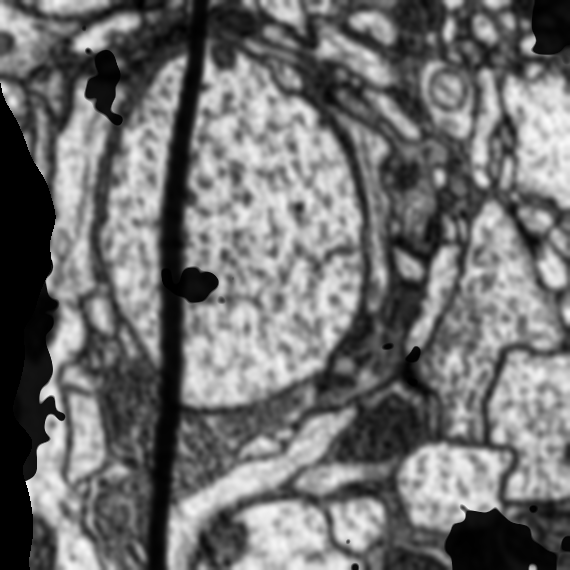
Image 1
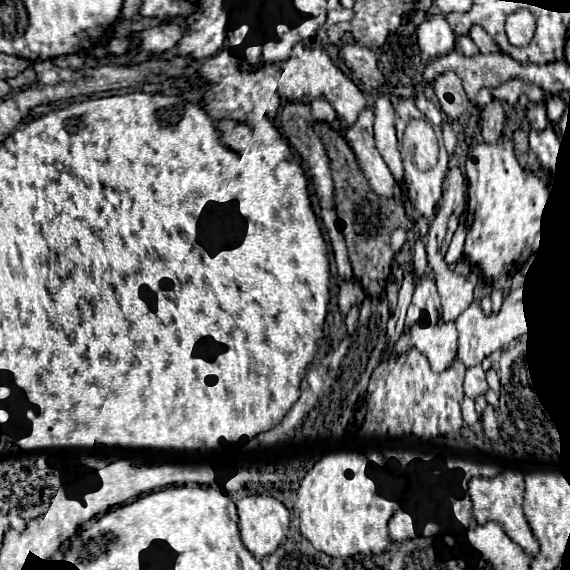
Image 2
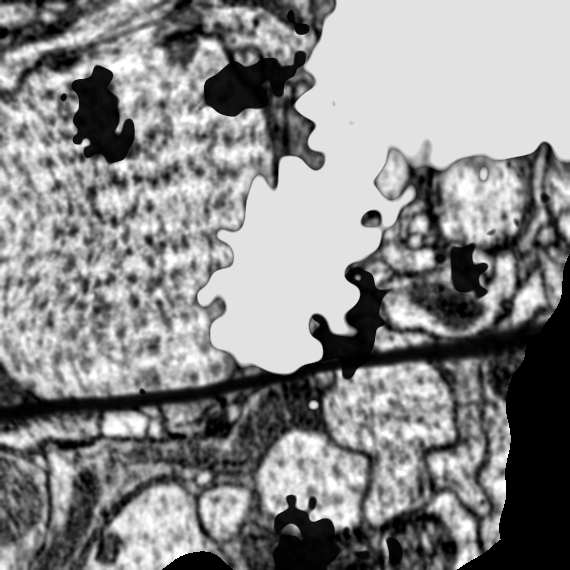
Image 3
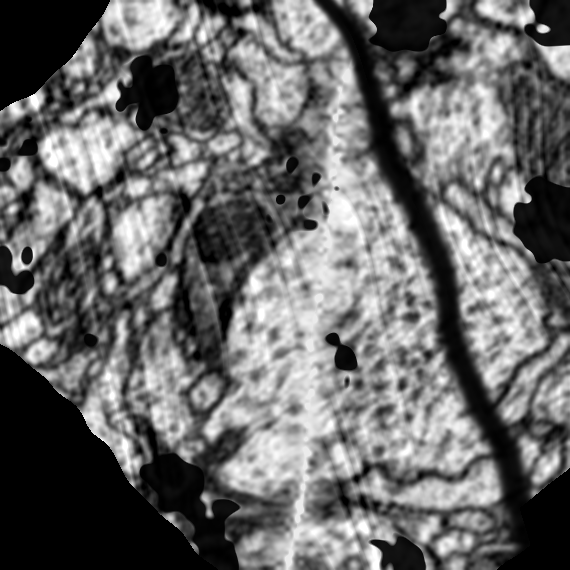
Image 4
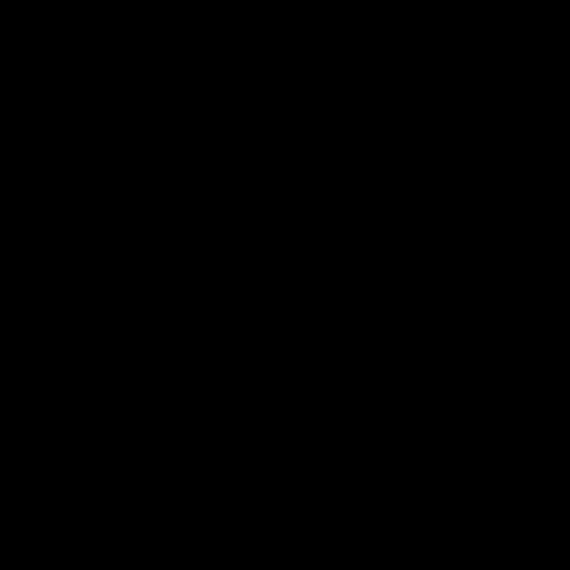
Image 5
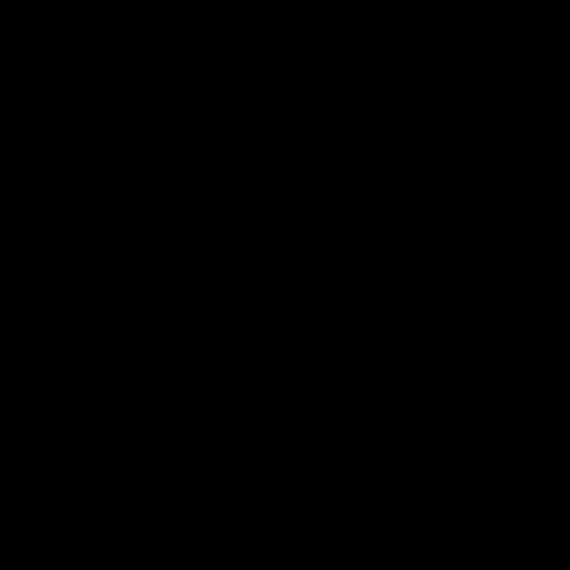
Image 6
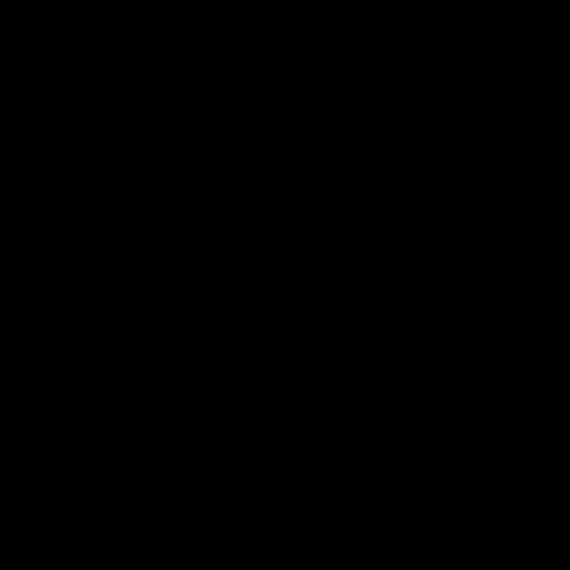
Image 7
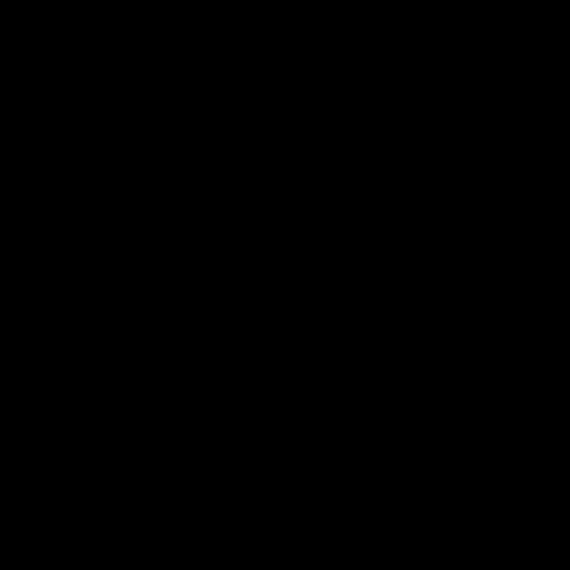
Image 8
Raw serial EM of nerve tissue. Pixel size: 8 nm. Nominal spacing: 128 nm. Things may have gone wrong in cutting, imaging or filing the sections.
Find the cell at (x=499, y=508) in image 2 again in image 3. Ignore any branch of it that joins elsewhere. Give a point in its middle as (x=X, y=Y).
(x=457, y=468)

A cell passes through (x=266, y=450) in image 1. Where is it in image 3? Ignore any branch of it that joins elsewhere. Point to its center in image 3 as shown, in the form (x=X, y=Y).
(x=125, y=424)

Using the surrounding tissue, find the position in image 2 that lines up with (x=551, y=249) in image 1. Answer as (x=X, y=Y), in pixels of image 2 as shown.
(x=461, y=332)

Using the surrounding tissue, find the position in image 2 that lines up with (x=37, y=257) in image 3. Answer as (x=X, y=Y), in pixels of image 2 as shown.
(x=28, y=316)

